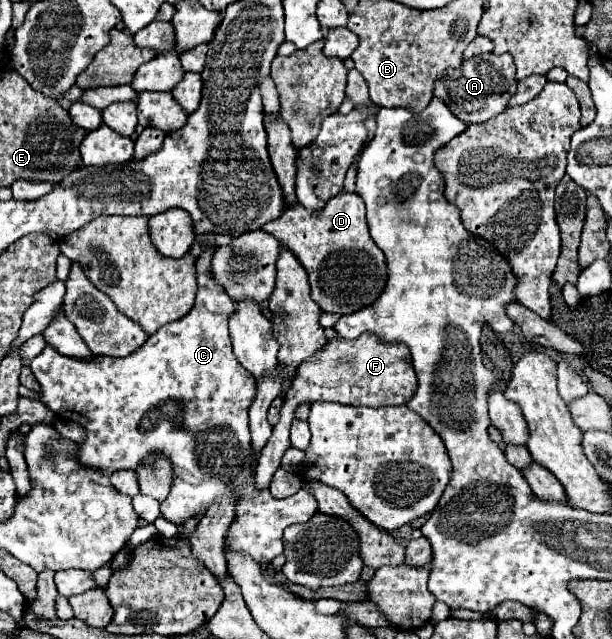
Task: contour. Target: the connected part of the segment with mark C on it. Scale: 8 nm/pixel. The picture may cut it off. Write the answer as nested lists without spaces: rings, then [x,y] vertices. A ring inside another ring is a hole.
[[[204,251],[198,259],[196,259],[196,277],[198,277],[198,293],[196,293],[196,303],[194,307],[190,309],[190,313],[174,323],[168,323],[164,327],[160,327],[154,335],[150,335],[146,339],[146,343],[142,347],[138,347],[134,353],[130,353],[130,357],[106,357],[106,355],[96,355],[96,357],[88,357],[86,361],[82,359],[76,359],[76,357],[66,357],[62,353],[58,353],[54,347],[44,347],[44,351],[34,357],[30,361],[30,369],[36,377],[36,381],[40,383],[40,399],[44,405],[48,405],[60,419],[68,419],[68,421],[76,421],[80,423],[84,429],[86,429],[86,441],[80,445],[80,451],[78,451],[78,457],[84,465],[88,467],[98,467],[102,469],[104,473],[112,473],[112,471],[118,471],[118,469],[136,469],[140,463],[154,463],[156,459],[160,457],[168,457],[170,463],[172,463],[172,487],[170,487],[170,493],[168,493],[168,499],[164,499],[160,503],[160,511],[162,511],[162,517],[166,517],[170,523],[174,525],[184,525],[190,517],[196,517],[200,519],[202,513],[206,513],[206,509],[218,499],[222,497],[224,493],[232,493],[234,499],[236,499],[236,517],[226,533],[226,551],[230,553],[240,553],[240,555],[248,555],[252,557],[262,569],[270,565],[270,561],[274,557],[278,557],[282,553],[282,531],[288,527],[288,525],[294,525],[294,523],[306,523],[316,511],[316,499],[300,489],[296,495],[287,497],[286,499],[276,499],[270,497],[270,491],[268,489],[258,489],[256,487],[256,481],[254,481],[254,457],[252,457],[252,447],[250,447],[250,431],[248,431],[248,409],[254,401],[254,395],[256,395],[256,379],[238,363],[238,359],[234,357],[232,353],[232,345],[230,345],[230,335],[228,335],[228,317],[230,313],[234,313],[234,301],[224,293],[224,289],[210,277],[210,259],[212,259],[212,251]],[[216,427],[226,427],[230,429],[230,433],[206,433],[210,429],[216,429]]]

